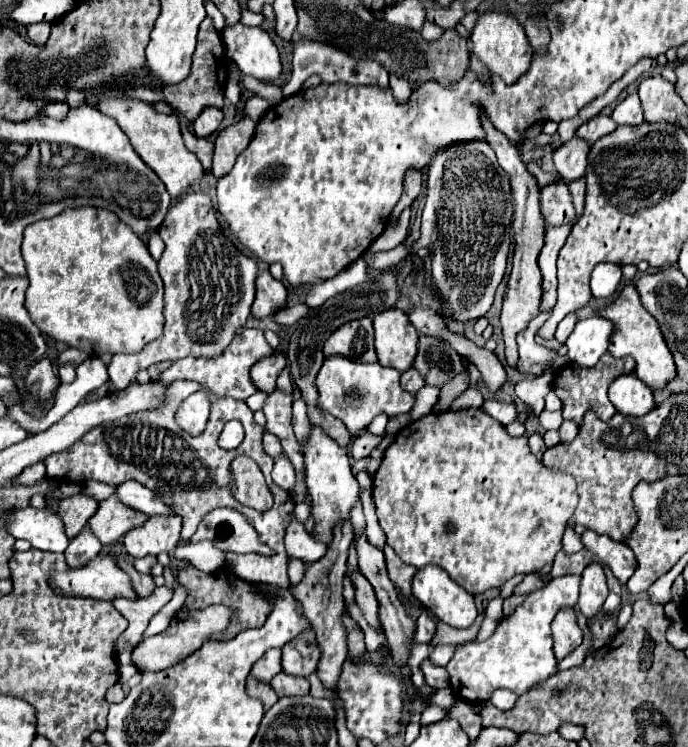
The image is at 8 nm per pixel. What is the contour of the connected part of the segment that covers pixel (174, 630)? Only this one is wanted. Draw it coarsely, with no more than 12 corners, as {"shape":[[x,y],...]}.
{"shape":[[227,606],[177,612],[135,646],[141,672],[165,670],[229,626]]}

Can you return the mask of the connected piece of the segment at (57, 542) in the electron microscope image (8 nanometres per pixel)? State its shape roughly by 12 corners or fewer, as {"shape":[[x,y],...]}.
{"shape":[[51,508],[7,510],[11,536],[63,552],[63,522]]}

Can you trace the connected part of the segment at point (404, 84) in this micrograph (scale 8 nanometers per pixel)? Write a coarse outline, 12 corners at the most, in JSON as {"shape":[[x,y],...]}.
{"shape":[[391,74],[389,86],[397,102],[411,96],[411,84]]}

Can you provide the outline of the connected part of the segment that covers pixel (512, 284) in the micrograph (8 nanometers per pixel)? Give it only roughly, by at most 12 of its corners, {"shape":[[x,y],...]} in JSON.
{"shape":[[489,120],[487,142],[515,198],[513,272],[503,298],[505,360],[539,314],[545,238],[539,186],[521,154]]}

